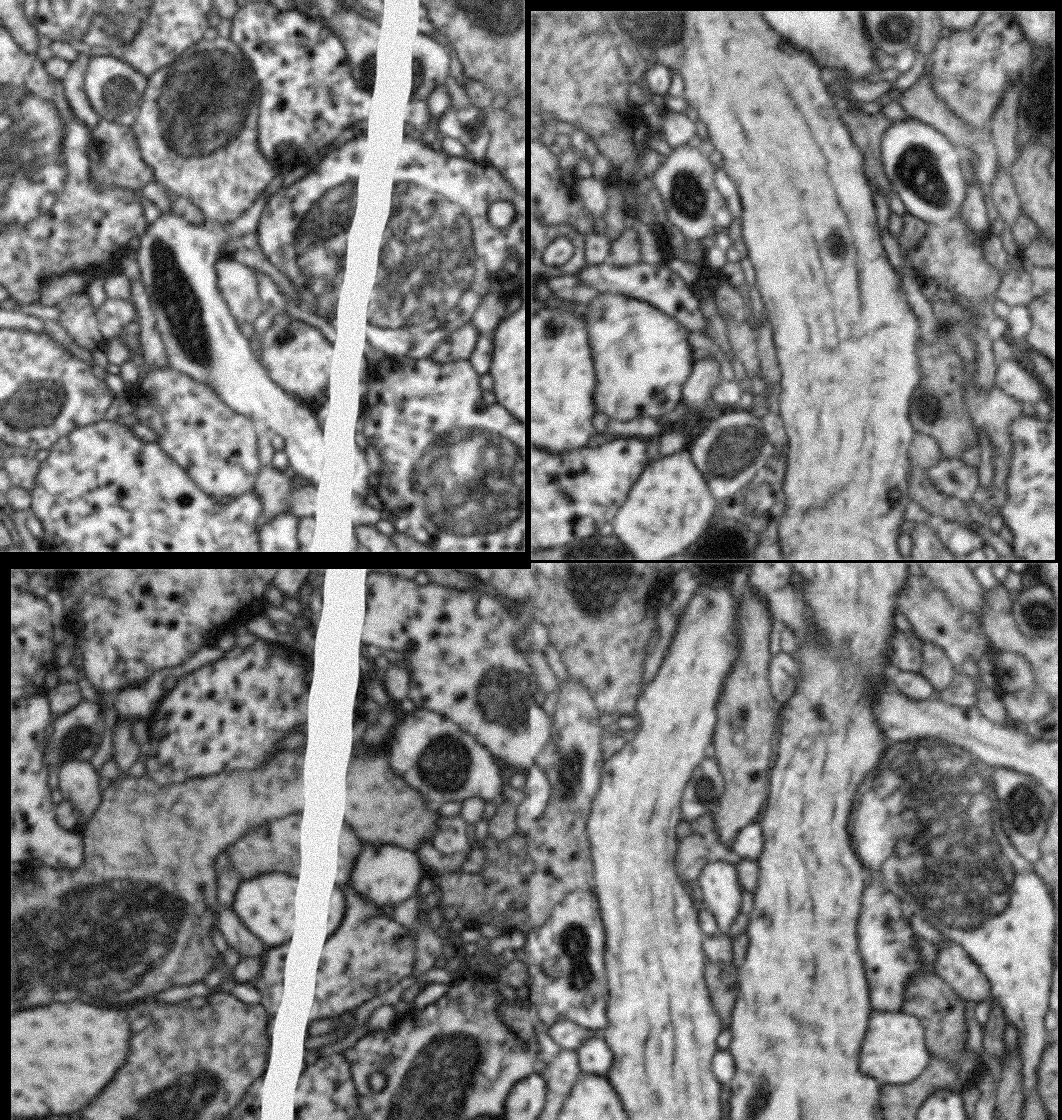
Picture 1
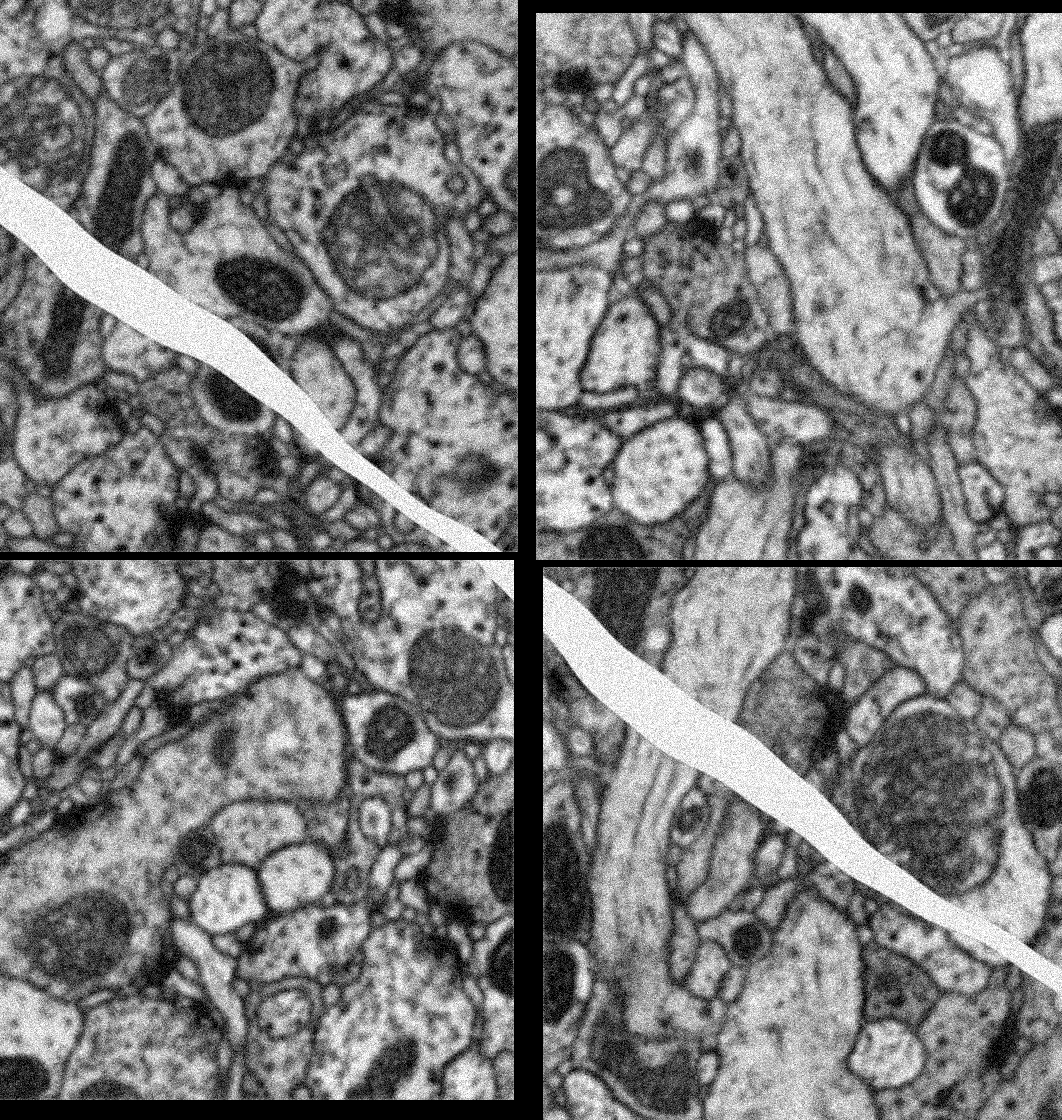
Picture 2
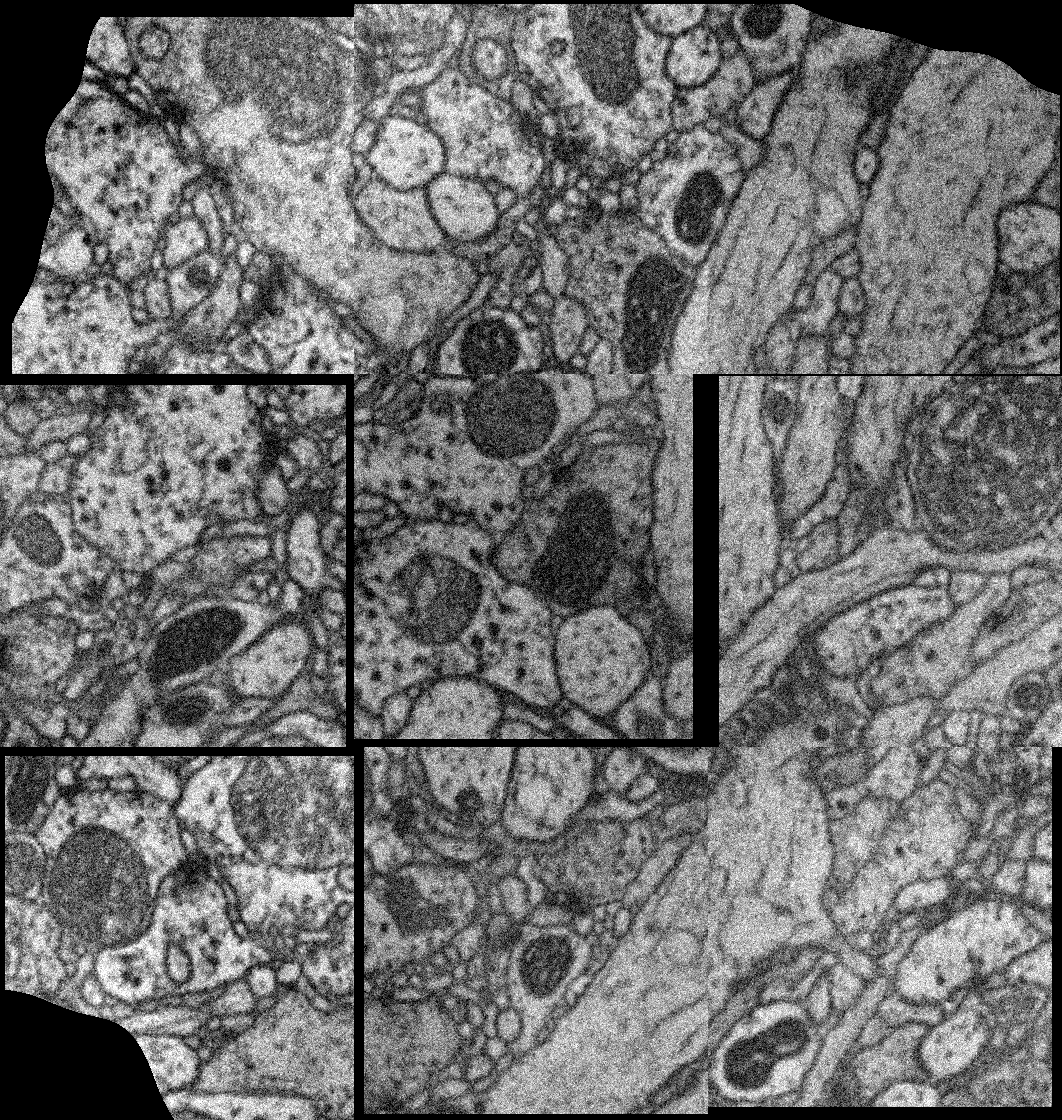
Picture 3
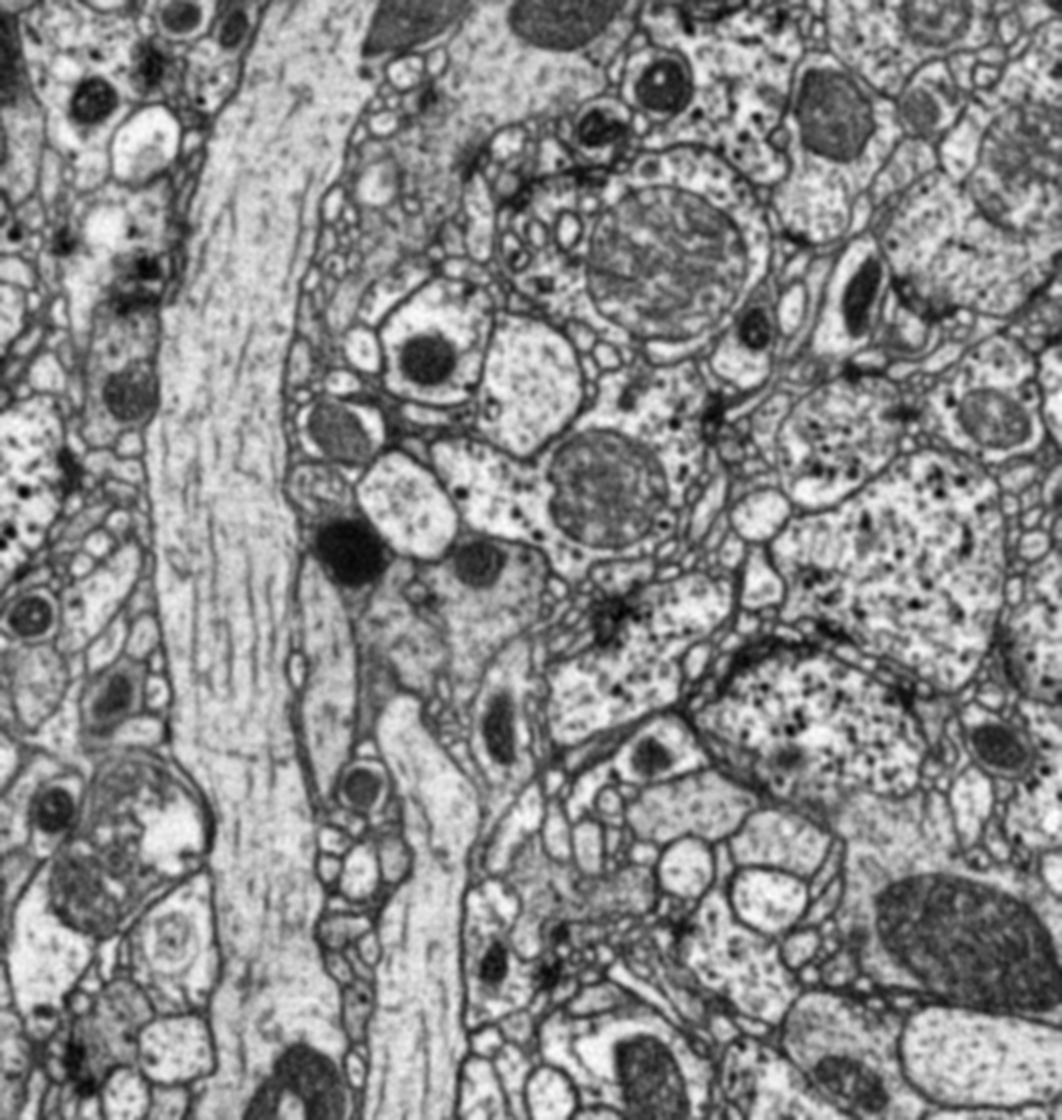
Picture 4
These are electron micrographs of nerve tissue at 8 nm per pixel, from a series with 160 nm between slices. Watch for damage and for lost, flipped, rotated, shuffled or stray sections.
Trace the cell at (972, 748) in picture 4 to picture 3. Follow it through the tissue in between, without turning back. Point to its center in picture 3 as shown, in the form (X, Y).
(188, 283)

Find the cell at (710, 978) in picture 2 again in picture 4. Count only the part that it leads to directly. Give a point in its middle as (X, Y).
(361, 874)

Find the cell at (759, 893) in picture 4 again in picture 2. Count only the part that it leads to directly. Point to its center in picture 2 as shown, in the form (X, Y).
(225, 898)

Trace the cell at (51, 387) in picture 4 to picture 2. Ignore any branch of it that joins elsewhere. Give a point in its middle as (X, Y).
(1040, 378)

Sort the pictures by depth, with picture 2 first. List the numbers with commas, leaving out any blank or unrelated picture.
2, 3, 1, 4

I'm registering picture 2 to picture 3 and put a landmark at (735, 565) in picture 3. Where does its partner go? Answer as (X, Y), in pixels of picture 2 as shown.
(741, 609)

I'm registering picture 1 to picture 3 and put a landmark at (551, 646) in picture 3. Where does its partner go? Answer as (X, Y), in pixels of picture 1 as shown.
(610, 497)

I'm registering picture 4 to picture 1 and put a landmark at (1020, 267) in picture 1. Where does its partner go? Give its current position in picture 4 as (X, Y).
(36, 256)

